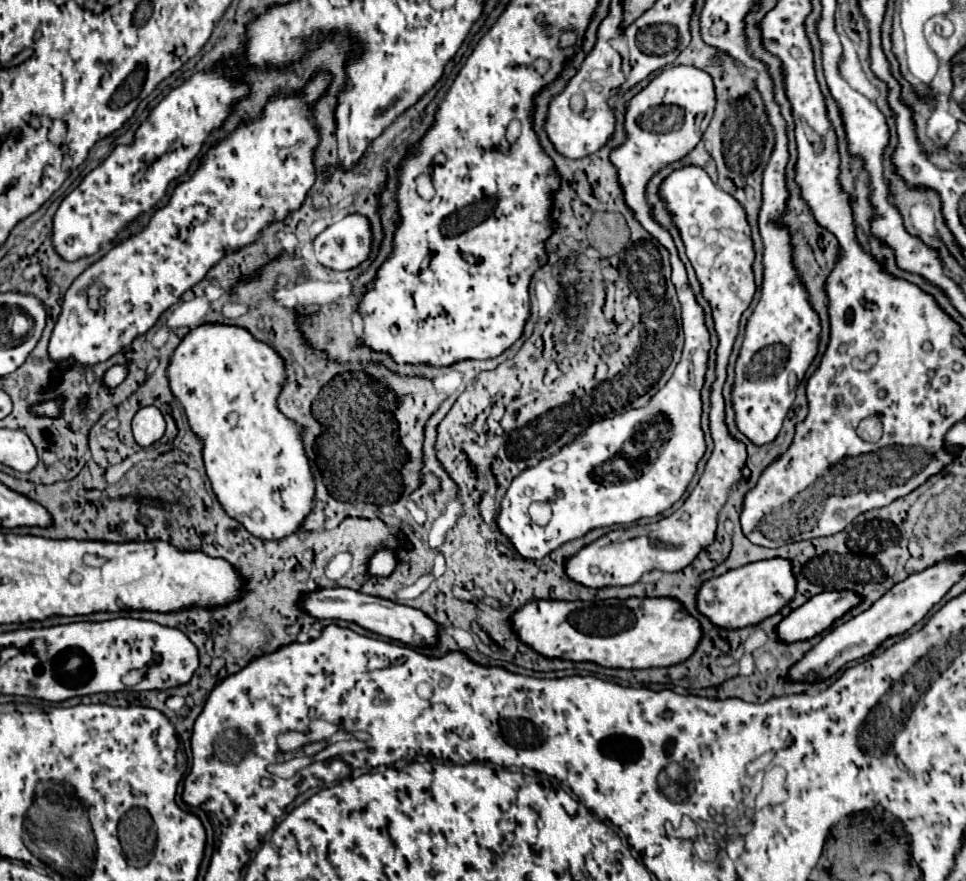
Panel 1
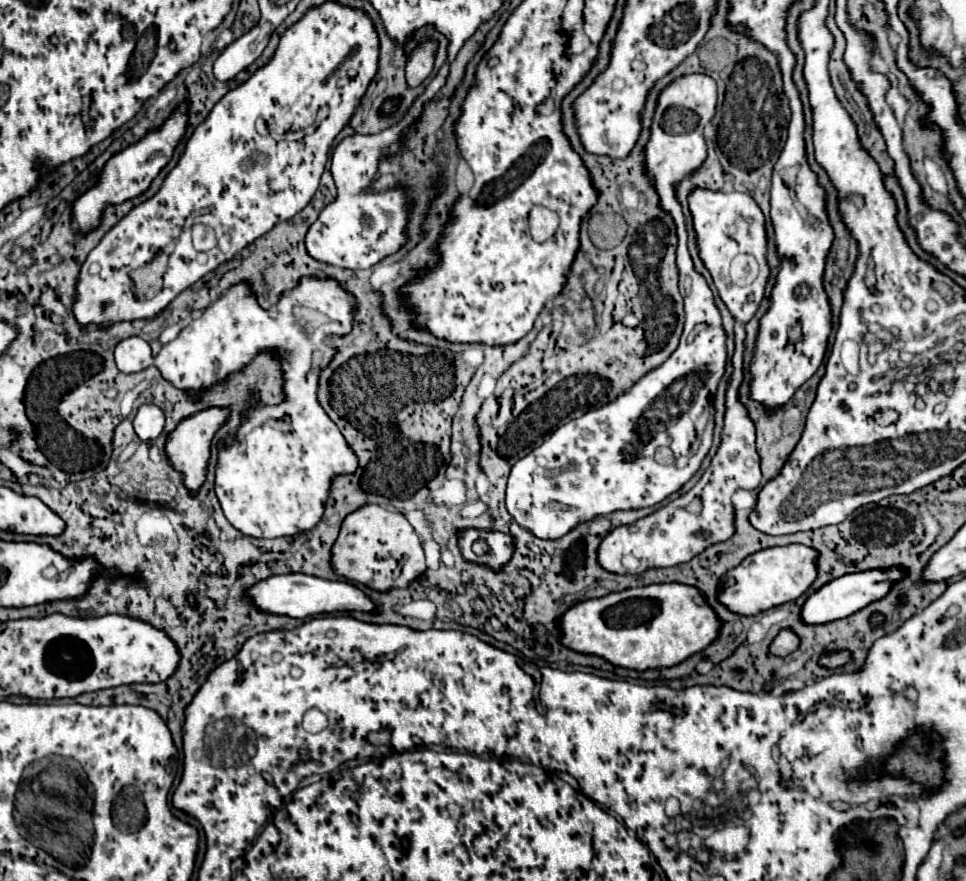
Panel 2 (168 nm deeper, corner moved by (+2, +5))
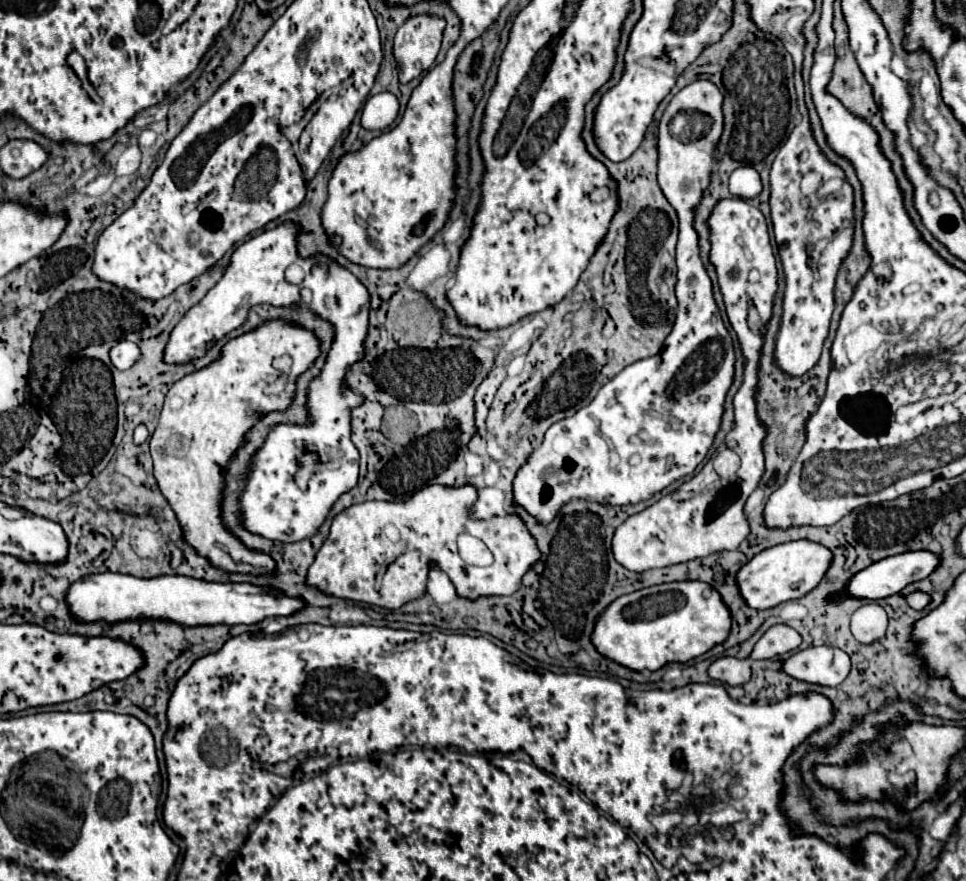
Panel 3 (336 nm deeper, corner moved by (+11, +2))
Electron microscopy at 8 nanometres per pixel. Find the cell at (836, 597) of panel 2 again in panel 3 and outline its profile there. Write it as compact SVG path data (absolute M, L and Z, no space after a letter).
M911 551L911 553L901 553L901 555L893 555L893 557L885 557L873 565L869 565L867 569L859 571L851 583L847 585L847 593L851 597L867 597L867 599L883 599L889 595L899 593L903 587L907 587L909 583L915 583L919 579L925 579L927 575L931 575L935 571L935 567L939 565L939 557L935 557L935 553L931 551Z

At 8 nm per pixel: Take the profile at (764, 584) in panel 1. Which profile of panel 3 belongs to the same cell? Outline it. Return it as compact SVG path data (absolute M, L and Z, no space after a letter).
M807 539L789 541L757 553L737 573L737 585L749 607L773 609L779 603L799 599L807 595L811 589L815 589L823 579L823 573L827 573L829 565L831 565L831 551L825 545Z

